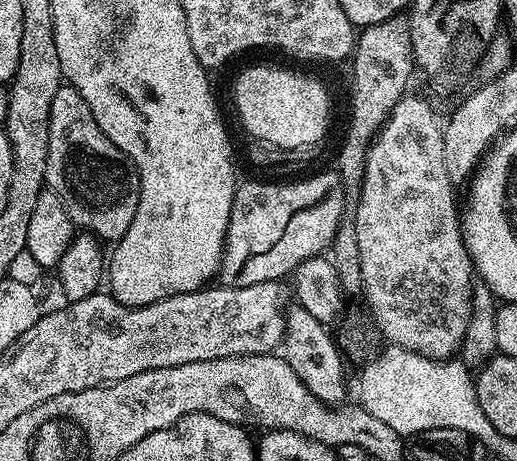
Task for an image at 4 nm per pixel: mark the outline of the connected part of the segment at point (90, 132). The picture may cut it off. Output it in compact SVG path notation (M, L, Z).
M67 83L61 84L54 103L50 103L50 143L44 180L50 192L62 199L62 207L66 207L66 215L77 230L91 233L104 243L120 241L130 231L140 198L136 166L102 135L102 127L98 127L86 99Z

